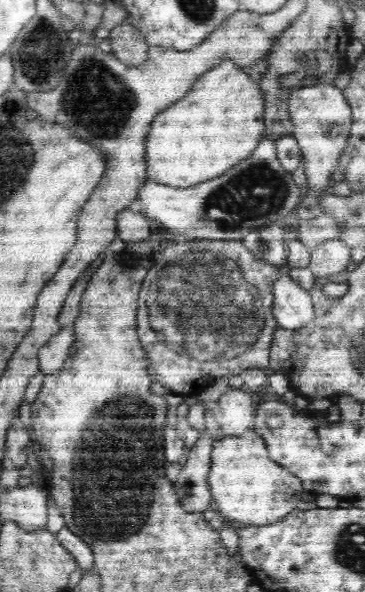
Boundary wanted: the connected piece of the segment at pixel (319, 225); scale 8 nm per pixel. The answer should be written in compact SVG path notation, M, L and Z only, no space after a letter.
M321 214L310 220L300 220L297 237L313 251L325 241L339 238L339 220L333 214Z

